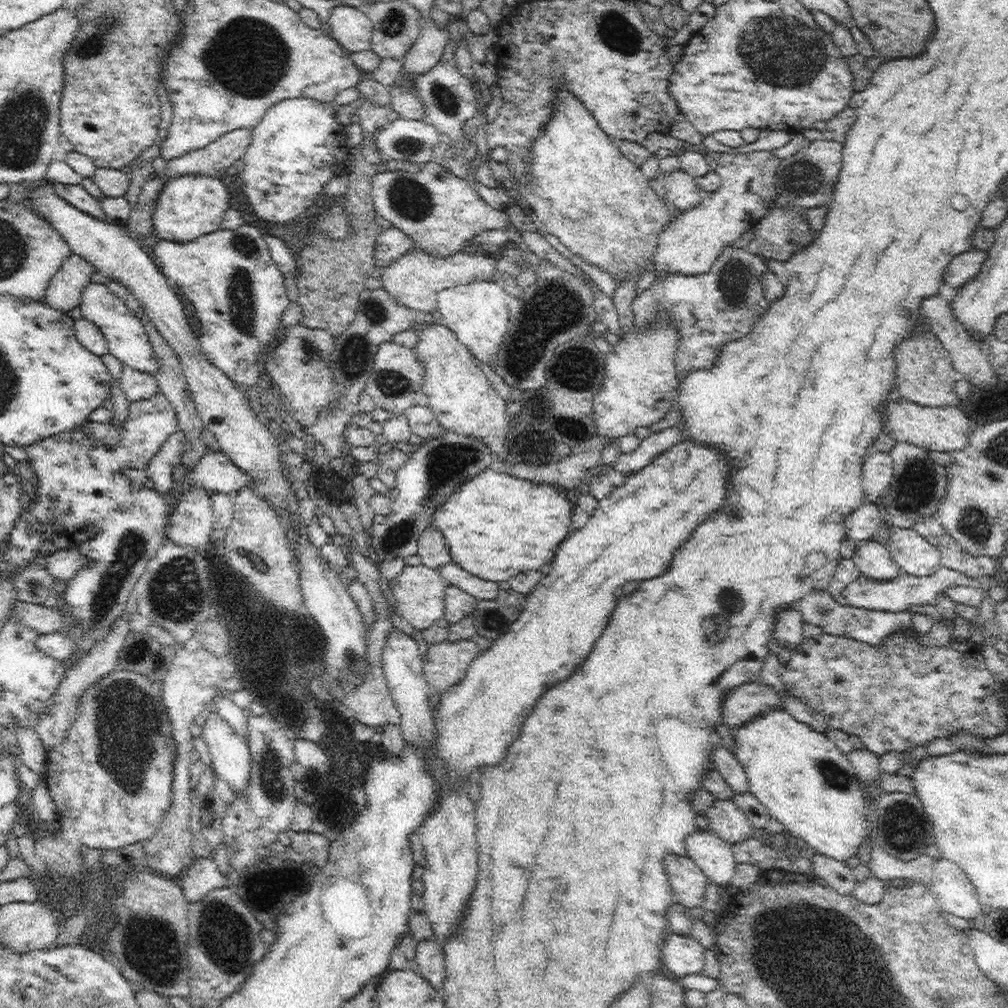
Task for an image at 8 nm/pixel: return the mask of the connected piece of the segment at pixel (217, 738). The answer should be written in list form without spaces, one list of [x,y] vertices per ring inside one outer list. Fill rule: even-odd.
[[[215,709],[204,715],[201,737],[210,752],[214,771],[234,789],[241,790],[248,784],[251,752],[240,735]]]

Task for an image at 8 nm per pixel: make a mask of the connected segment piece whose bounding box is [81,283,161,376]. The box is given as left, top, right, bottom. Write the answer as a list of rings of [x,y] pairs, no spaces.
[[[92,283],[83,292],[81,305],[83,316],[99,323],[99,327],[102,329],[106,341],[108,341],[109,354],[137,372],[149,376],[160,376],[160,361],[156,359],[155,349],[145,324],[139,315],[132,312],[128,305],[124,304],[124,301],[120,300],[107,285]]]

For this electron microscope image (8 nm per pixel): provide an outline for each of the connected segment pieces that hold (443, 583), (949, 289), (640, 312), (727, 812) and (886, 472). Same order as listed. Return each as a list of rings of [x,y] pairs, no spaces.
[[[420,564],[416,566],[406,565],[400,575],[387,588],[393,591],[397,600],[397,608],[403,614],[403,617],[416,629],[431,628],[433,624],[445,618],[447,607],[447,588],[450,584],[441,575],[441,571],[426,568]]]
[[[974,246],[962,256],[952,259],[947,270],[946,283],[939,290],[941,299],[953,306],[962,287],[983,272],[988,255],[989,251]]]
[[[733,243],[727,244],[706,274],[685,277],[676,275],[675,278],[653,283],[633,301],[633,313],[638,321],[647,319],[658,300],[659,304],[664,304],[671,312],[675,312],[675,320],[679,321],[679,329],[684,334],[676,360],[679,382],[693,369],[709,368],[716,361],[717,350],[725,341],[744,336],[766,312],[770,302],[764,296],[761,283],[765,270],[762,256],[751,254]]]
[[[716,800],[706,817],[711,831],[732,848],[748,842],[754,834],[754,825],[735,802]]]
[[[875,452],[867,456],[863,466],[864,489],[869,500],[876,501],[894,480],[894,462],[889,452]]]

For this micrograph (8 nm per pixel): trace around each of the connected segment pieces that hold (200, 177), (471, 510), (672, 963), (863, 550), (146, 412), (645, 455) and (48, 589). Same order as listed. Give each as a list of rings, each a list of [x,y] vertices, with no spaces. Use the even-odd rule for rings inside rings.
[[[188,173],[174,177],[164,188],[158,201],[154,224],[157,240],[188,242],[220,230],[224,215],[232,210],[232,196],[222,176]]]
[[[488,467],[452,492],[442,504],[436,504],[429,513],[429,524],[434,525],[448,546],[451,561],[470,574],[484,580],[498,581],[506,585],[510,578],[520,572],[536,570],[552,560],[558,544],[564,540],[564,532],[570,524],[572,504],[565,494],[552,492],[548,486],[532,484],[512,474]]]
[[[693,937],[667,938],[664,951],[664,966],[670,970],[670,976],[686,978],[692,974],[704,972],[706,949]]]
[[[868,541],[866,546],[862,546],[852,556],[853,561],[859,568],[861,575],[870,581],[878,583],[891,583],[894,579],[898,579],[902,574],[900,565],[895,564],[891,557],[888,547],[884,544],[877,543],[876,541]]]
[[[160,392],[148,400],[134,402],[132,406],[129,406],[129,409],[129,420],[124,423],[122,431],[123,443],[114,448],[115,456],[118,456],[119,460],[126,461],[127,466],[135,469],[146,468],[152,457],[160,452],[168,437],[179,429],[178,413],[176,413],[172,402],[168,401],[165,394]]]
[[[678,426],[656,432],[644,439],[636,450],[631,453],[622,453],[611,467],[614,474],[620,474],[626,480],[640,474],[642,470],[658,460],[662,454],[667,453],[673,446],[682,441],[682,431]]]
[[[34,562],[27,571],[14,576],[18,598],[24,603],[39,604],[45,607],[56,607],[59,604],[56,582],[44,562]]]

